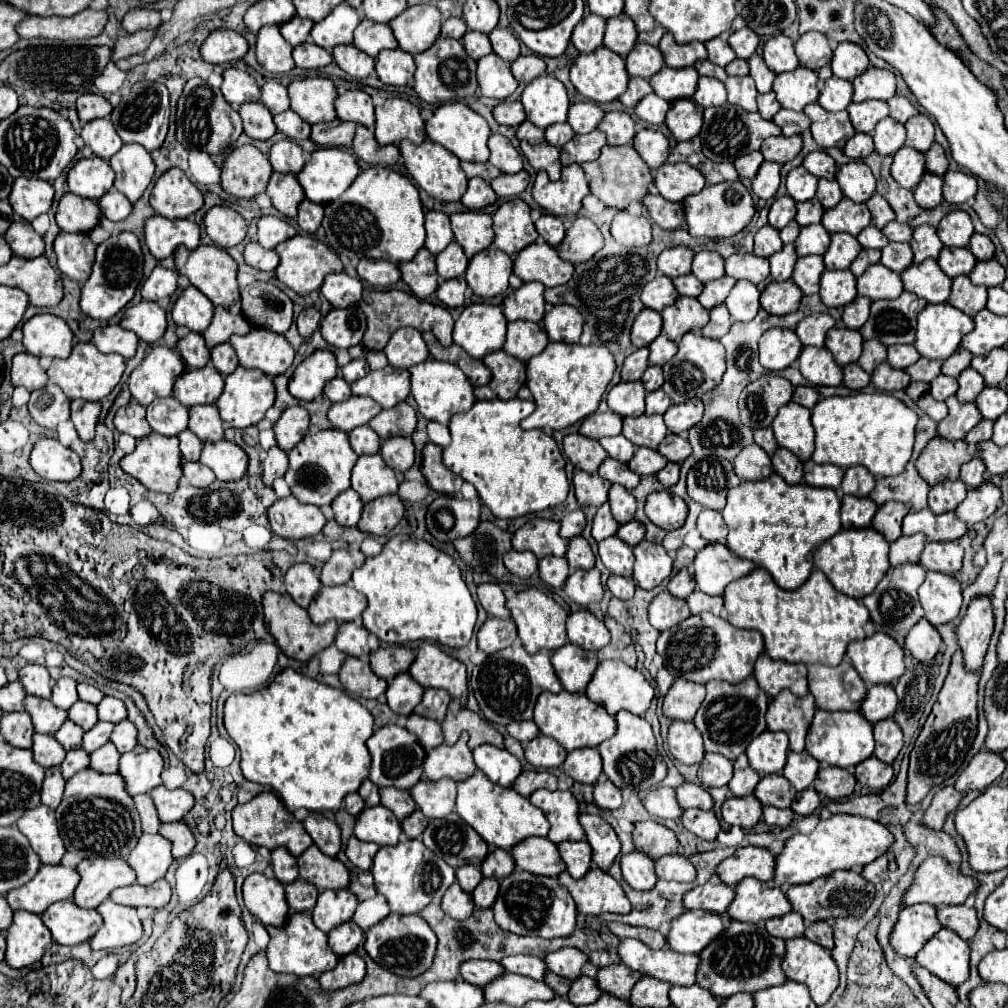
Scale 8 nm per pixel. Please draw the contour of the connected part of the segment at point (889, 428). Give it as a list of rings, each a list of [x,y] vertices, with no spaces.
[[[886,392],[822,398],[812,408],[812,426],[816,430],[816,450],[812,460],[816,464],[828,462],[842,468],[860,464],[874,476],[896,476],[910,460],[916,422],[918,414]]]

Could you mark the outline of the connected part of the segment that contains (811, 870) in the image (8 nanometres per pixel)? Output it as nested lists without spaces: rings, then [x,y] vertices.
[[[834,814],[826,820],[820,820],[814,832],[794,834],[786,840],[782,854],[776,856],[776,876],[774,884],[806,884],[820,876],[830,876],[836,870],[850,870],[874,862],[878,856],[894,844],[894,834],[880,822],[874,822],[864,816]]]

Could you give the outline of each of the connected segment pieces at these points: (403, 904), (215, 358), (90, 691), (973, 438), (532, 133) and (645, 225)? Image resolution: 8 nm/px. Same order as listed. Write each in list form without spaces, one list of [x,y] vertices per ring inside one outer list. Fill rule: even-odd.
[[[402,840],[396,846],[384,846],[378,850],[372,868],[374,886],[386,896],[390,910],[396,914],[418,914],[430,902],[440,902],[444,892],[454,884],[454,868],[436,858],[422,840]]]
[[[228,342],[214,346],[214,348],[210,350],[210,354],[212,354],[212,364],[214,364],[216,370],[218,370],[220,374],[224,374],[224,376],[228,376],[228,374],[238,366],[236,352],[234,352],[234,348],[232,348]]]
[[[80,682],[78,684],[78,696],[80,696],[80,700],[92,702],[92,704],[98,704],[104,698],[104,694],[96,686],[92,686],[88,682]]]
[[[982,418],[982,420],[966,434],[966,442],[968,442],[968,444],[978,444],[978,442],[990,440],[990,436],[992,436],[992,426],[994,426],[992,420]]]
[[[528,120],[518,126],[516,136],[518,136],[518,140],[526,140],[528,144],[540,144],[540,142],[544,142],[544,130],[538,128],[538,126],[534,126]]]
[[[620,210],[612,220],[612,238],[628,248],[646,246],[652,240],[650,220],[646,216],[634,216],[628,210]]]

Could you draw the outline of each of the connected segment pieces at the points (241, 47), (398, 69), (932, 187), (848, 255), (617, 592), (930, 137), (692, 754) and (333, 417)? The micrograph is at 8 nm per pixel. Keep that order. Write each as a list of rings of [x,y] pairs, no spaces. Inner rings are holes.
[[[226,28],[210,32],[210,36],[200,46],[202,58],[210,64],[242,60],[246,52],[248,52],[248,42],[244,40],[244,36]]]
[[[400,48],[394,50],[380,50],[376,56],[376,74],[384,84],[390,86],[404,86],[414,76],[416,64],[412,54],[406,54]]]
[[[926,172],[920,184],[914,188],[914,198],[920,208],[936,208],[942,198],[942,178]]]
[[[844,232],[832,234],[832,244],[830,244],[828,252],[824,254],[826,270],[846,270],[846,268],[850,268],[850,262],[858,256],[860,250],[862,250],[862,246],[858,244],[858,240],[854,236],[844,234]]]
[[[610,574],[608,590],[612,592],[612,596],[616,596],[620,600],[630,600],[634,596],[636,582],[630,576],[614,576],[614,574]]]
[[[918,114],[914,118],[910,118],[906,124],[908,136],[906,136],[906,146],[918,150],[918,152],[926,152],[932,142],[934,142],[934,124],[928,116]]]
[[[674,720],[668,732],[668,750],[682,764],[700,764],[704,758],[704,742],[694,722]]]
[[[350,396],[348,400],[330,406],[328,420],[334,428],[350,432],[356,426],[368,424],[380,410],[380,404],[368,396]]]

